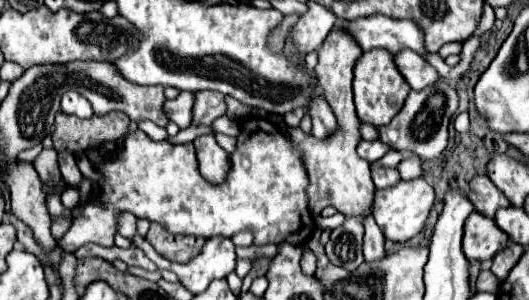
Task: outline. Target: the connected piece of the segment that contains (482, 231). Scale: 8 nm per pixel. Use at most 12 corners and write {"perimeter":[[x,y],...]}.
{"perimeter":[[469,214],[463,234],[467,260],[489,260],[509,236],[493,218]]}

